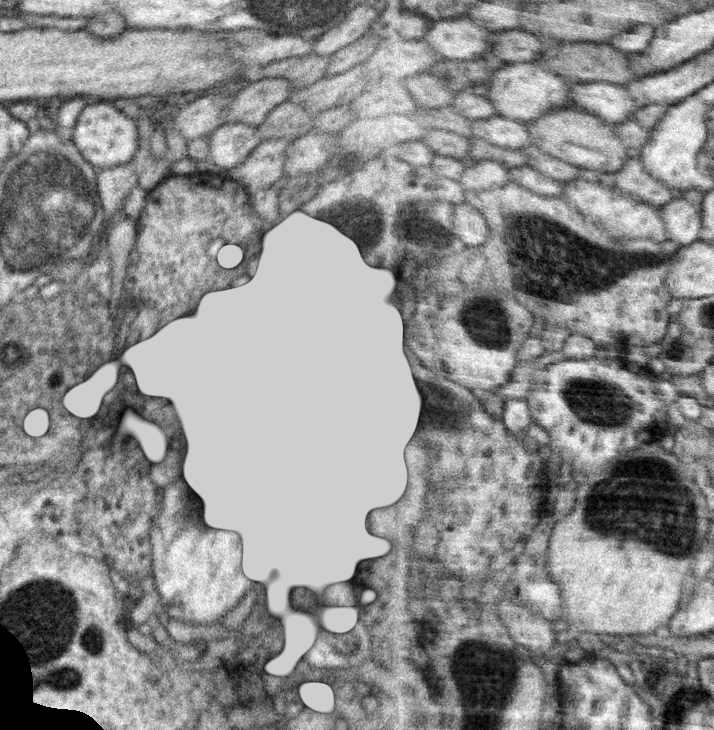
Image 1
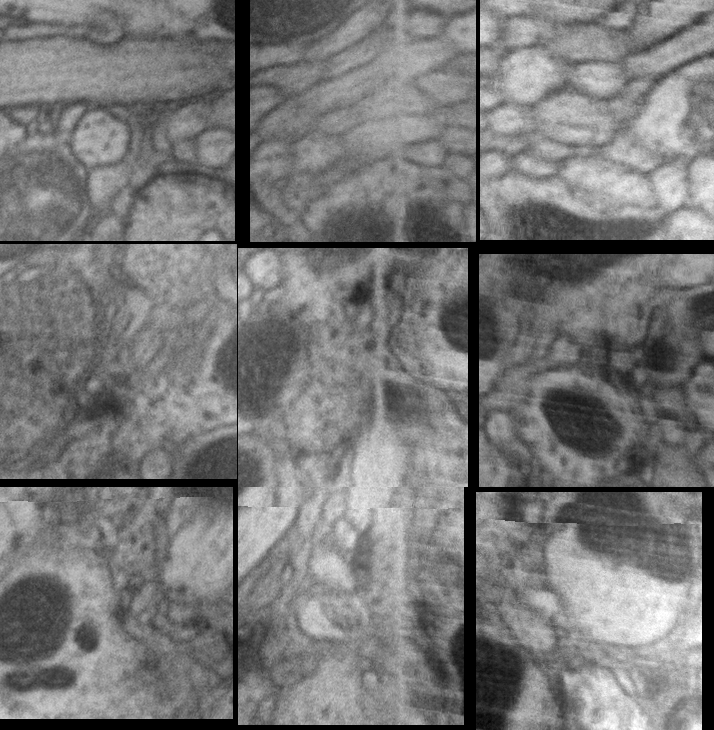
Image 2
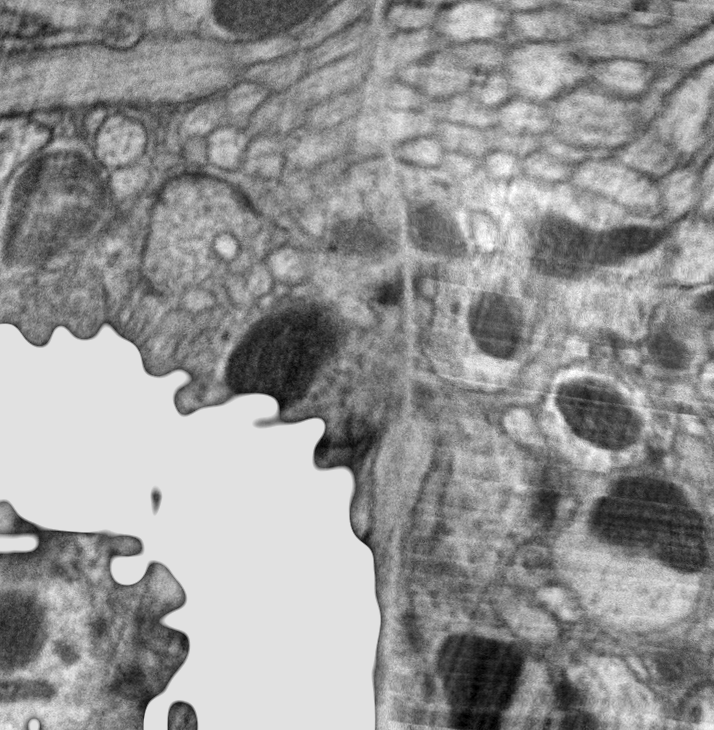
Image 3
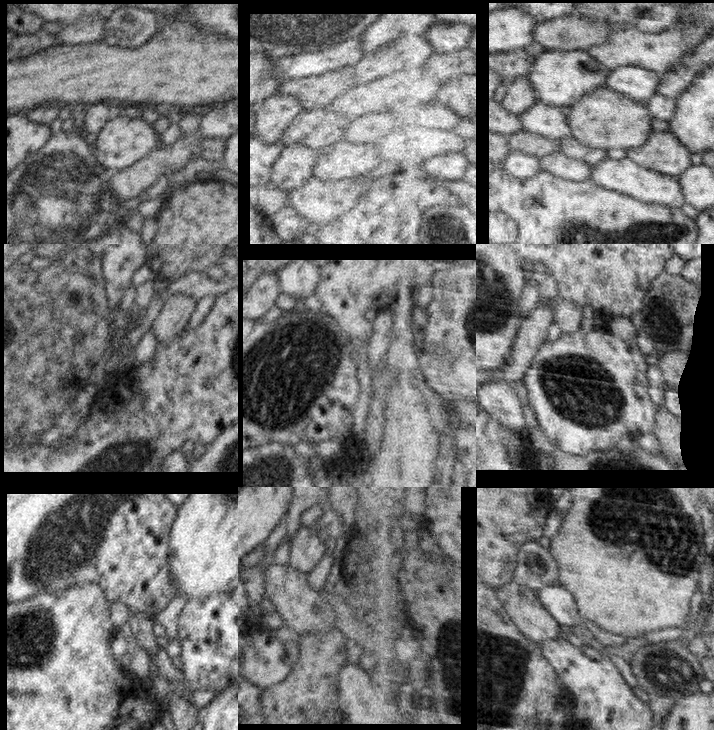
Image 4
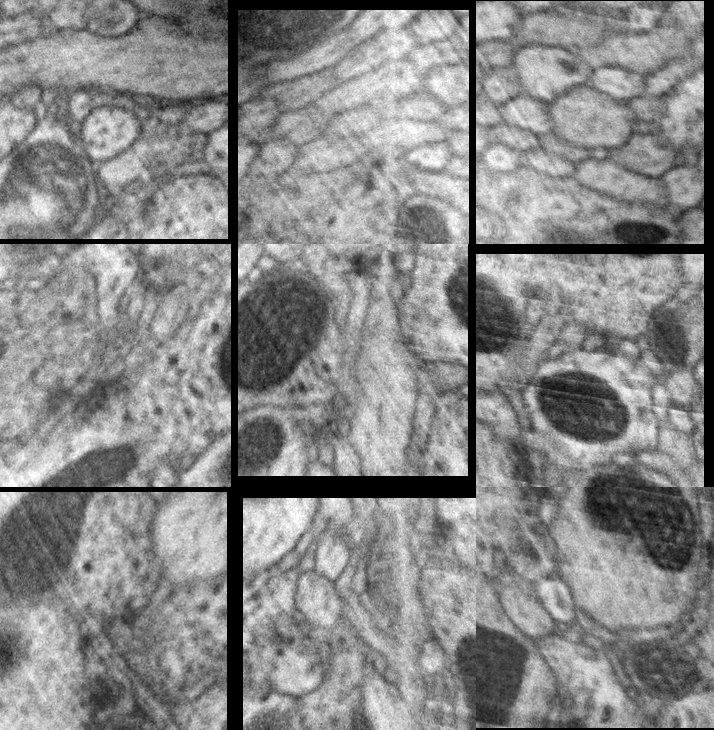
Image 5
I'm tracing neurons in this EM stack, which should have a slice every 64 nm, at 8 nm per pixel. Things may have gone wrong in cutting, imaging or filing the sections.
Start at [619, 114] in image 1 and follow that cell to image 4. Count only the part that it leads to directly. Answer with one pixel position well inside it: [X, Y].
[640, 84]

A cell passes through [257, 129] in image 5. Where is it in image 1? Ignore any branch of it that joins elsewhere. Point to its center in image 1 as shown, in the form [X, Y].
[251, 105]

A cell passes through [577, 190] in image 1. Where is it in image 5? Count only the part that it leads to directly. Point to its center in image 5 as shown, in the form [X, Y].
[612, 176]

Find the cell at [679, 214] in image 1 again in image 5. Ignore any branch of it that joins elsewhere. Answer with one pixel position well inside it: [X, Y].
[689, 184]

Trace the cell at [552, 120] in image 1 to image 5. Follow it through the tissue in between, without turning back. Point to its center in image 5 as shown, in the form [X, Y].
[588, 117]

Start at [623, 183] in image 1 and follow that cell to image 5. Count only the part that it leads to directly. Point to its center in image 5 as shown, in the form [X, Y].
[651, 154]

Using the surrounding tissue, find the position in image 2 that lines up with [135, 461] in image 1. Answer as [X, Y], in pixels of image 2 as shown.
[122, 455]

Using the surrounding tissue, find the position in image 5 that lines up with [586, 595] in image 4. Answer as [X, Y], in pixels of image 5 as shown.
[581, 589]

